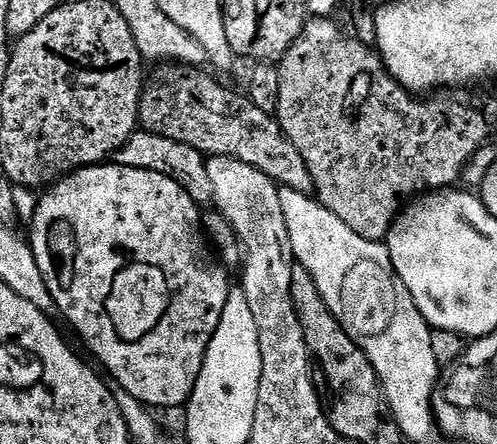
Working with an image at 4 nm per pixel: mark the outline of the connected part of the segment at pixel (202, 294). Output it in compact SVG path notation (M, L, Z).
M101 163L89 165L87 169L78 169L47 186L39 194L40 202L30 222L32 228L30 244L34 259L37 260L42 279L45 280L45 285L56 302L57 310L62 315L64 312L65 319L76 328L76 333L84 340L85 347L112 372L111 380L113 382L116 380L123 392L129 393L131 397L153 410L176 409L179 405L181 408L187 406L189 399L192 398L208 344L218 327L218 319L222 319L222 307L226 307L226 299L230 292L228 273L216 262L215 255L208 250L209 242L202 228L201 206L196 205L194 199L190 199L190 195L177 181L158 171L135 169L127 163L112 164Z

